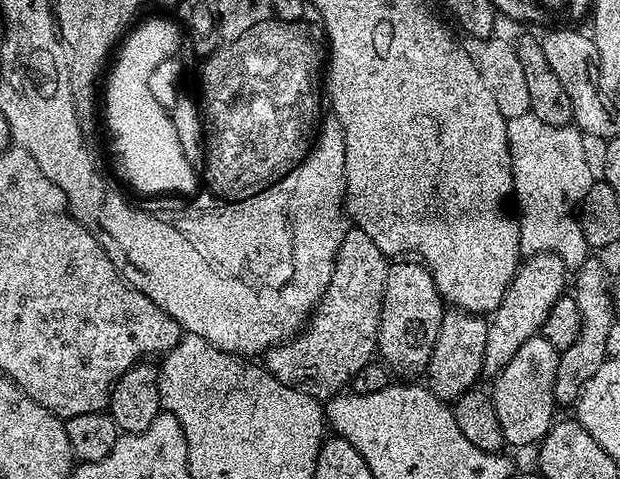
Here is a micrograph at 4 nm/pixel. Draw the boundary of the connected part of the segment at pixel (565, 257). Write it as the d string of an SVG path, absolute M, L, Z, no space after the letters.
M526 114L507 120L508 152L512 158L512 189L514 203L520 210L520 249L525 256L550 253L564 262L565 268L581 267L590 257L590 248L586 237L582 237L582 229L577 215L577 207L584 194L592 187L594 176L588 164L588 151L584 148L585 136L575 126L555 127L546 125L537 115Z

